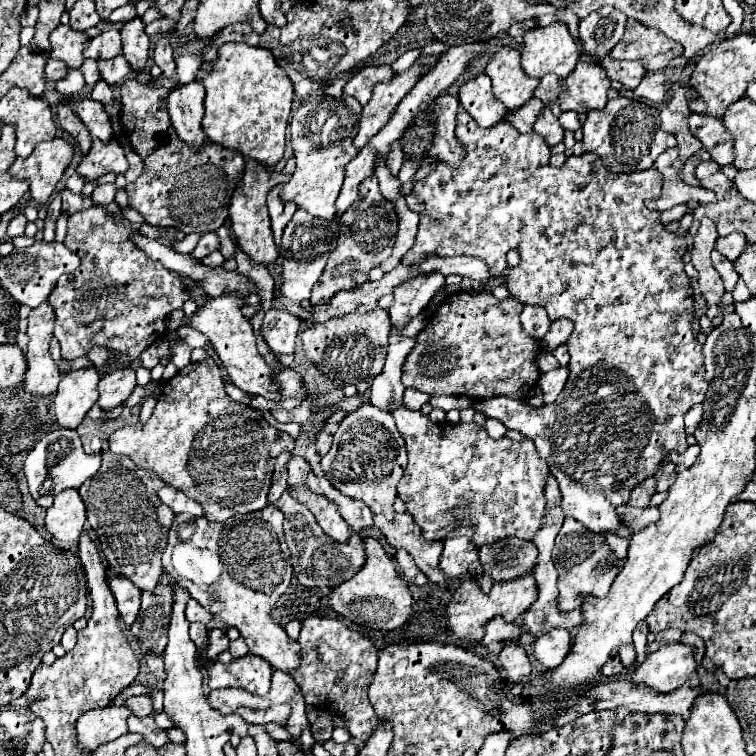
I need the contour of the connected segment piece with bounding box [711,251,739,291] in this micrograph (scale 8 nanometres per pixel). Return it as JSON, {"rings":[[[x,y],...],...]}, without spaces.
{"rings":[[[717,251],[711,253],[711,259],[713,259],[713,267],[717,269],[717,273],[719,273],[721,279],[723,279],[725,289],[727,289],[727,291],[733,291],[733,287],[735,287],[735,283],[737,283],[737,279],[739,279],[733,263],[731,263],[729,259],[725,259],[725,257],[723,257],[721,253],[717,253]]]}

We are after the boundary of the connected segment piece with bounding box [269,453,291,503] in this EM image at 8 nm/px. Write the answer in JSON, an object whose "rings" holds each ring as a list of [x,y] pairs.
{"rings":[[[281,453],[275,461],[275,473],[273,473],[273,485],[269,491],[269,503],[275,503],[277,497],[281,497],[281,493],[287,489],[287,471],[285,471],[287,459],[291,459],[291,453]]]}

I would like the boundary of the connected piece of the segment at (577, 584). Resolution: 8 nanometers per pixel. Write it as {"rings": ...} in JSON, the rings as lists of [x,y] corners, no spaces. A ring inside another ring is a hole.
{"rings":[[[567,517],[563,521],[563,527],[555,539],[553,547],[553,563],[557,567],[559,579],[557,579],[557,607],[561,611],[573,611],[579,607],[583,597],[605,597],[615,575],[619,573],[619,559],[615,553],[607,547],[603,535],[591,533],[581,523],[577,523],[573,517]]]}

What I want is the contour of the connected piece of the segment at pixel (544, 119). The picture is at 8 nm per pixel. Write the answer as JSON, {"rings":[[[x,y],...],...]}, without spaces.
{"rings":[[[545,107],[545,109],[539,113],[539,117],[537,117],[535,125],[533,125],[533,131],[539,133],[549,147],[561,143],[561,141],[563,141],[563,133],[565,133],[565,131],[561,129],[557,117],[551,113],[549,107]]]}

